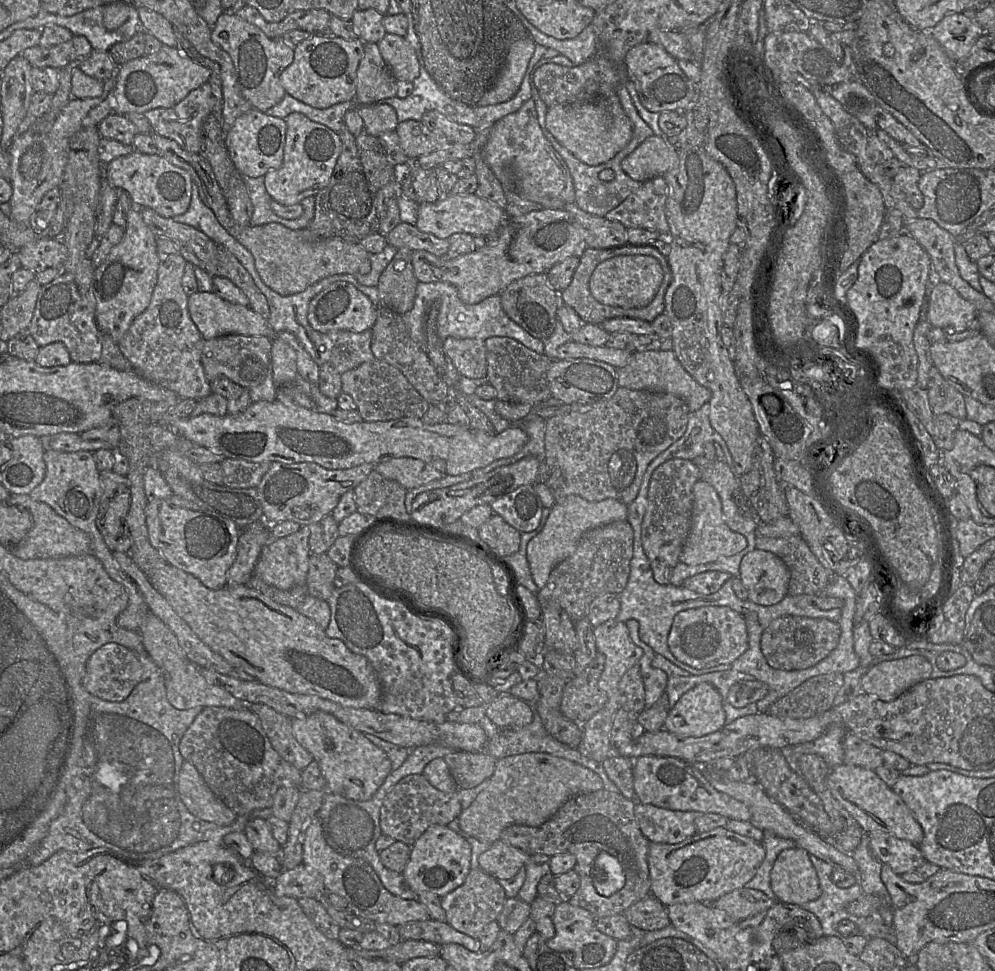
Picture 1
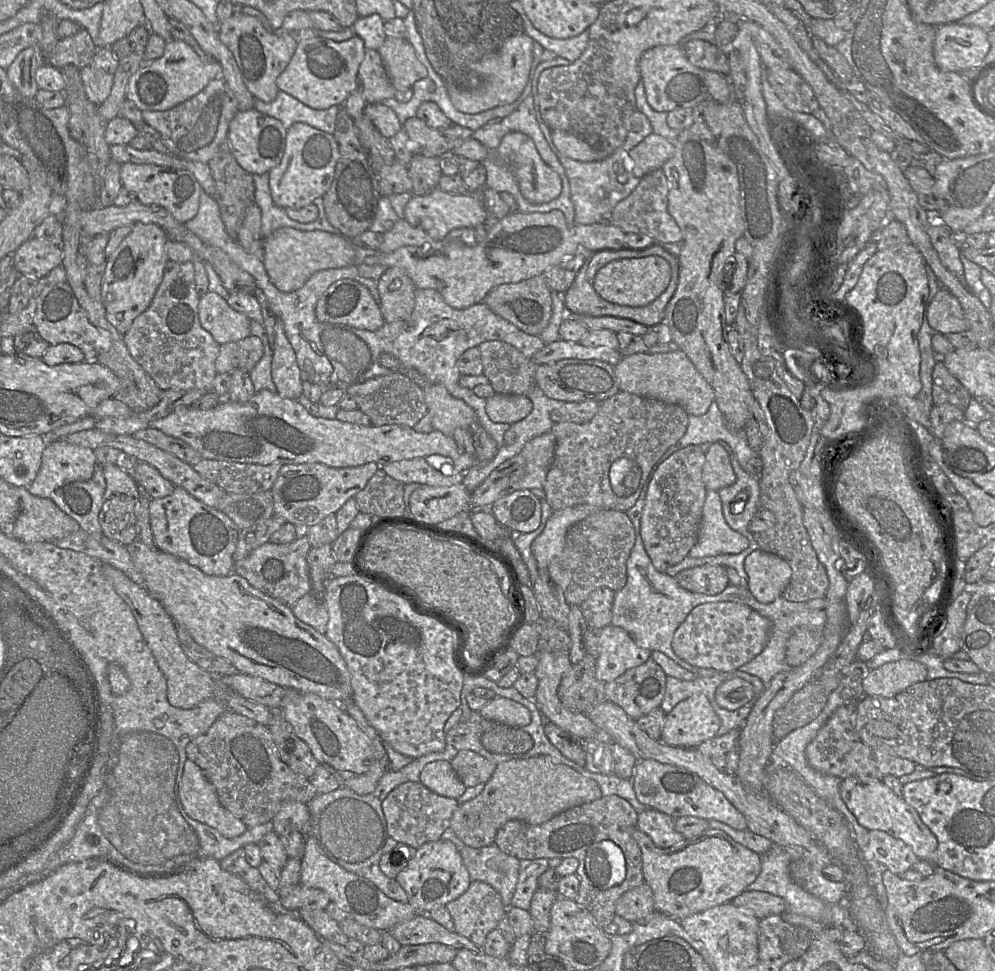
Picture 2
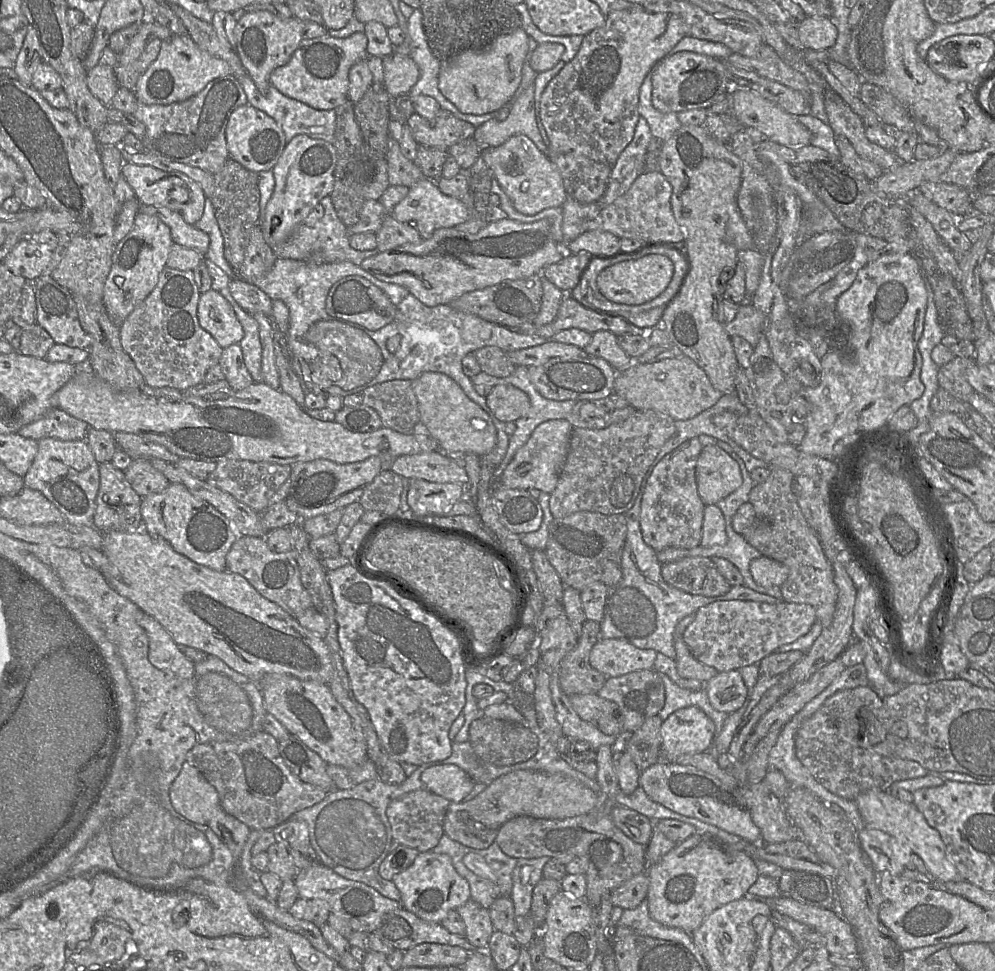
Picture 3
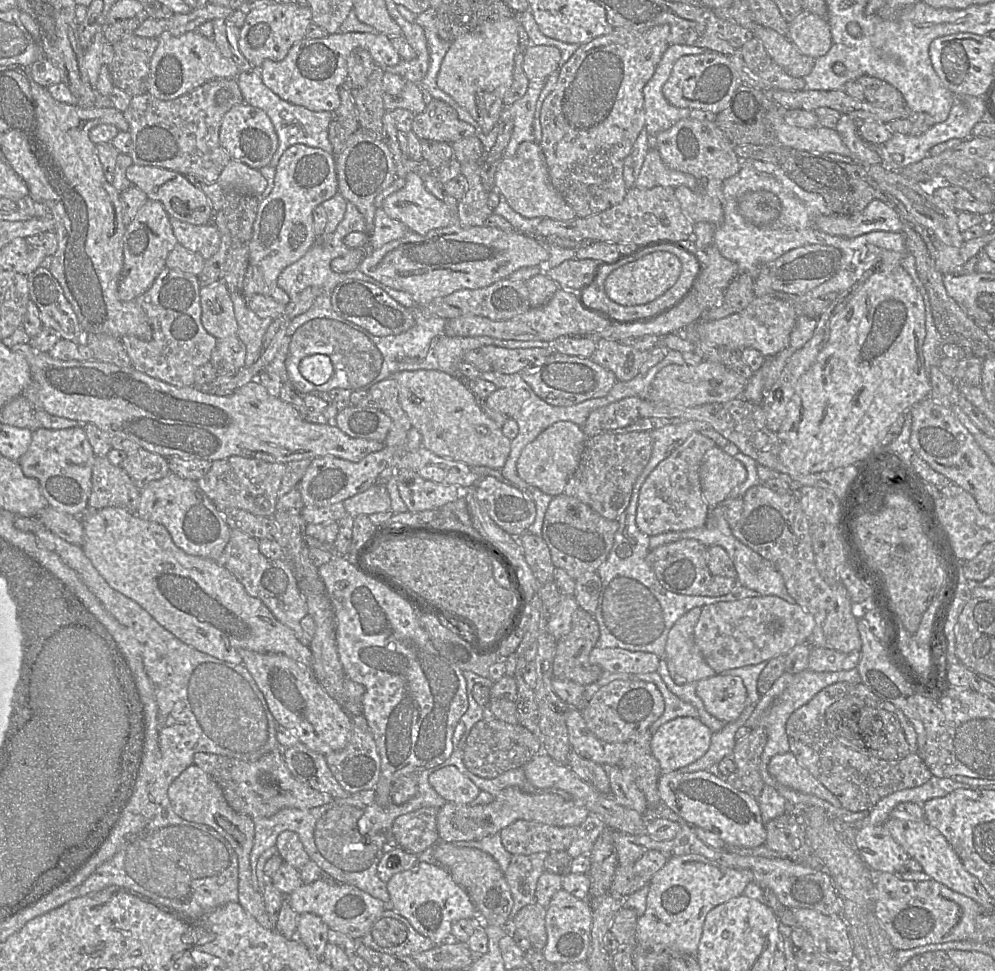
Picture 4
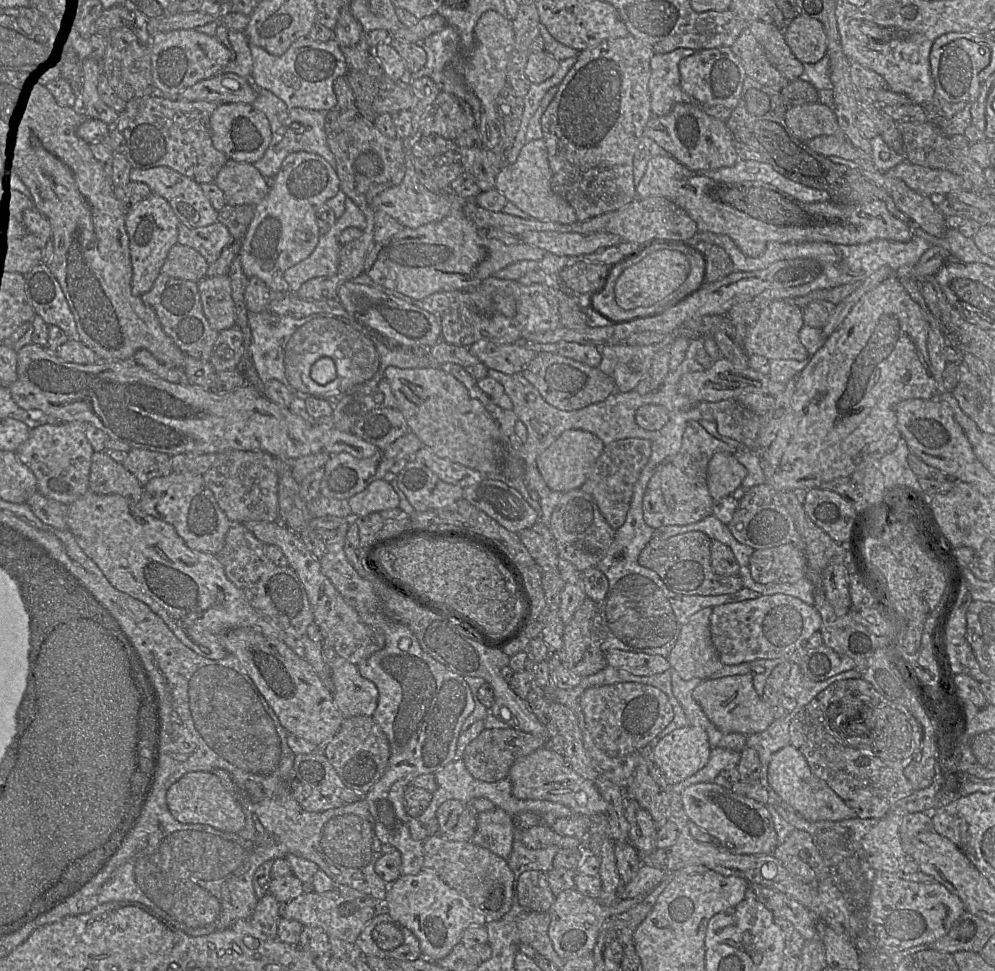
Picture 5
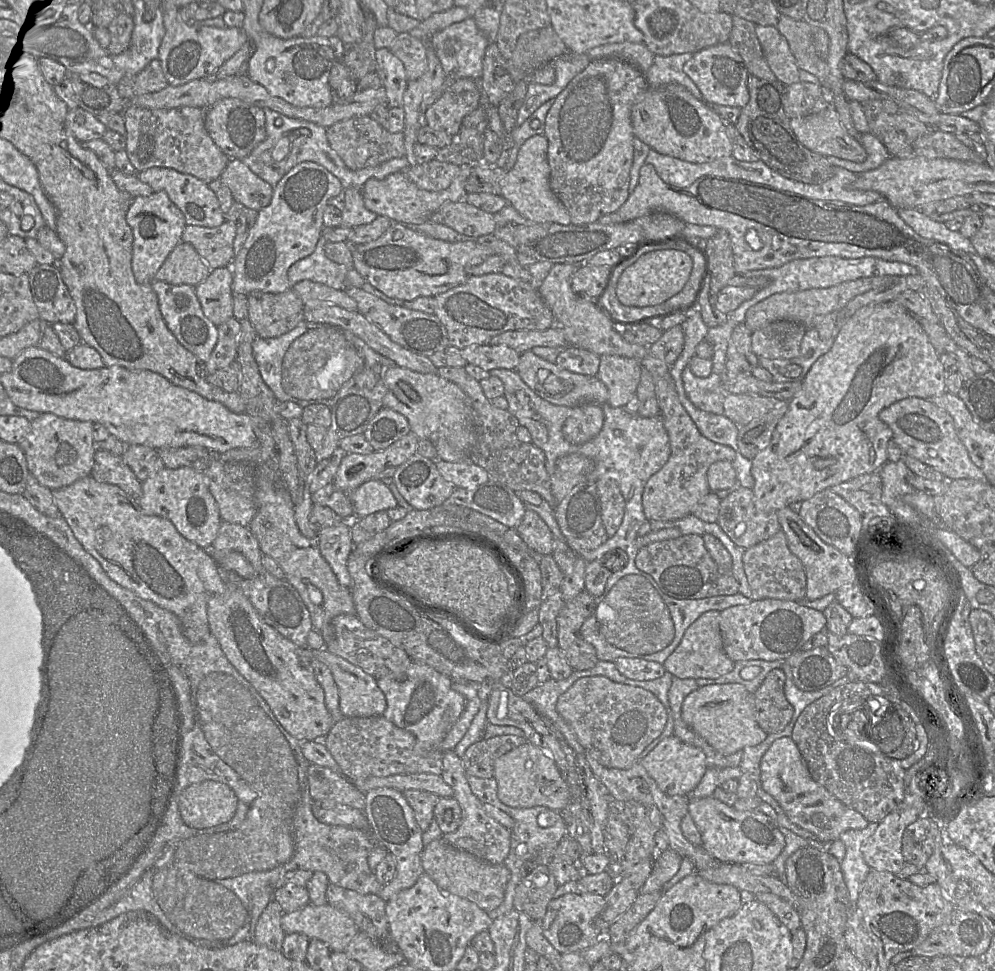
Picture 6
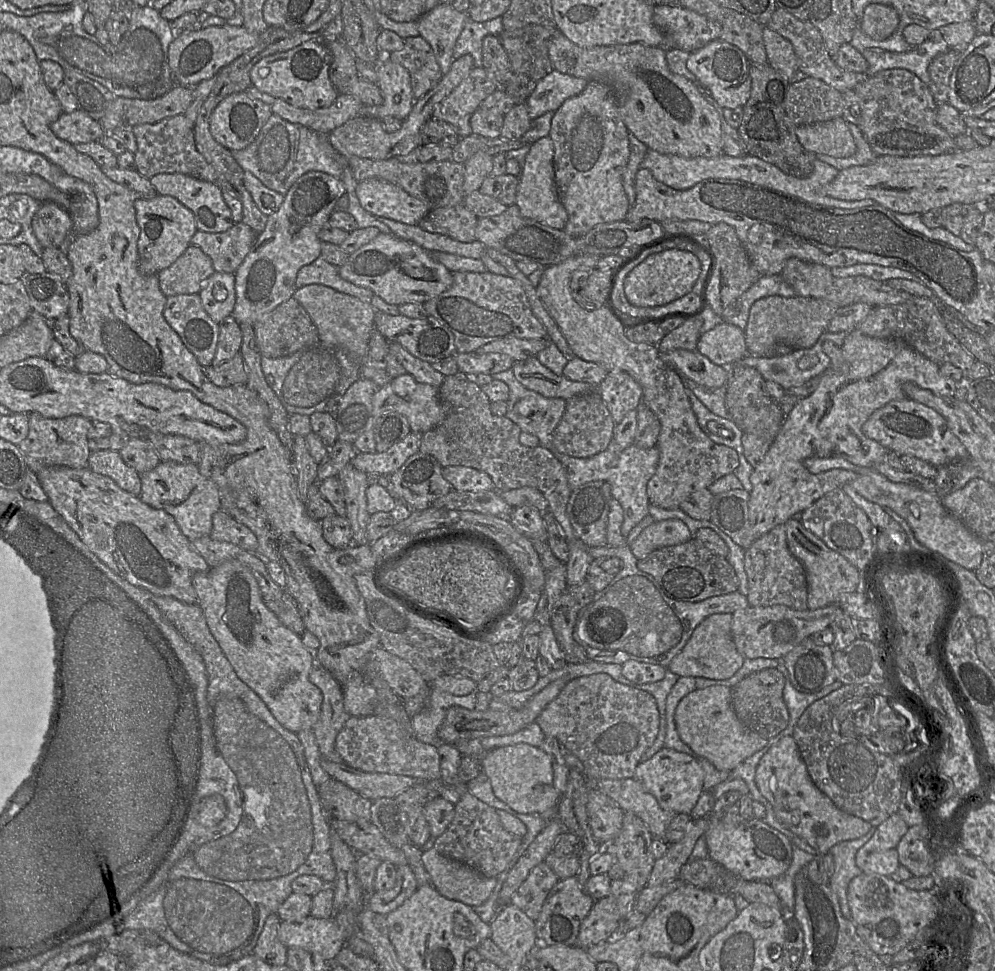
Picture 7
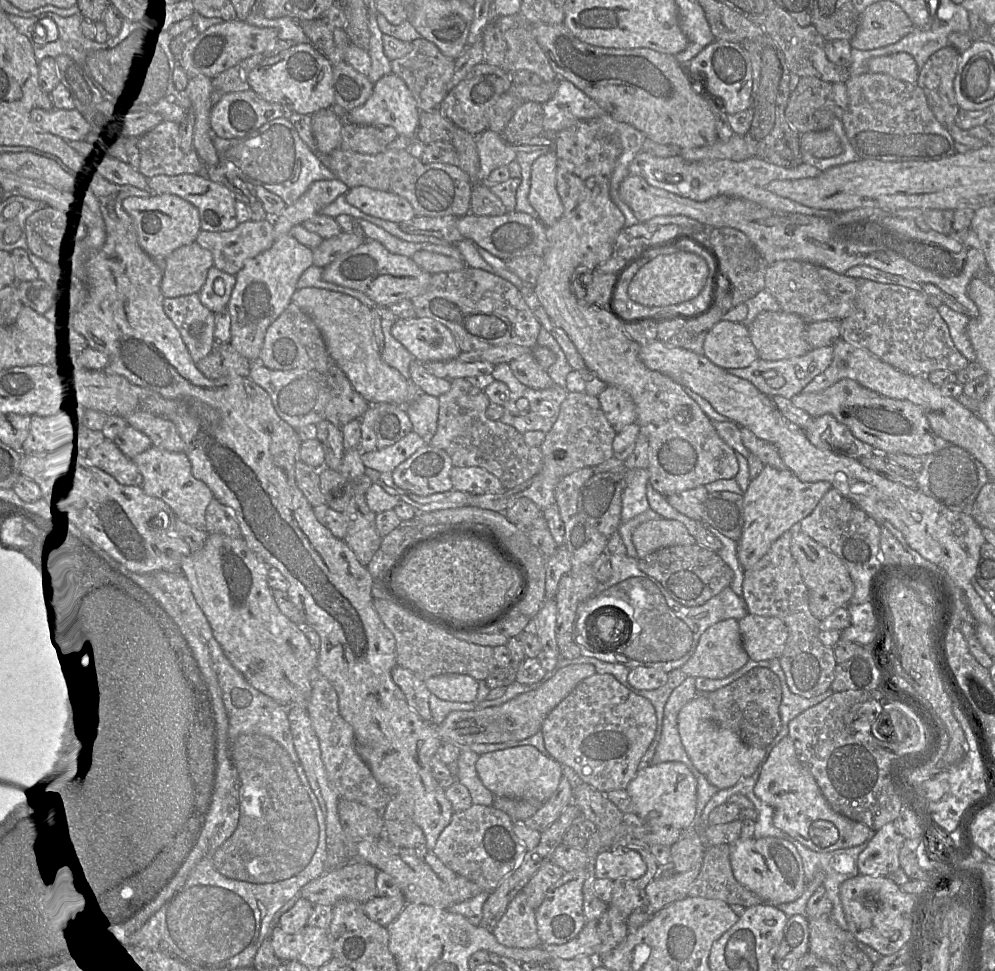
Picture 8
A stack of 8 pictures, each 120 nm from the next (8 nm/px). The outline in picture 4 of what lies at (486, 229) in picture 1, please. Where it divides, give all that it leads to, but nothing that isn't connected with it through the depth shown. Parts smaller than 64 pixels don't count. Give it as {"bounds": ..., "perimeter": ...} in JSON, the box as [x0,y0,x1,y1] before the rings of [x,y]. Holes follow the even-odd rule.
{"bounds":[381,172,455,235],"perimeter":[[[410,172],[404,180],[404,187],[382,203],[381,208],[390,218],[402,222],[410,232],[420,235],[455,223],[455,213],[425,188],[419,175]]]}

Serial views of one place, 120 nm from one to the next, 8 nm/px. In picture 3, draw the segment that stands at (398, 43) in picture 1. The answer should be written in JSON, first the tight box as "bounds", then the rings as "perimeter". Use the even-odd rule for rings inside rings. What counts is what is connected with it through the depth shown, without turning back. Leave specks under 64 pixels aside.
{"bounds":[383,50,420,98],"perimeter":[[[395,50],[383,58],[383,88],[391,98],[410,93],[420,77],[420,71],[410,55]]]}

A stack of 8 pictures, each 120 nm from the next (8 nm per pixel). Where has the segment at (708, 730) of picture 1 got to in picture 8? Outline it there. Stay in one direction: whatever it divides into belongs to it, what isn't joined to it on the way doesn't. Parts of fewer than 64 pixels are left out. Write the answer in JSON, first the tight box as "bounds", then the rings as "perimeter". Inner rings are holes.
{"bounds":[626,762,697,828],"perimeter":[[[663,762],[638,770],[626,788],[634,805],[634,814],[650,826],[691,828],[696,816],[697,780],[681,762]]]}

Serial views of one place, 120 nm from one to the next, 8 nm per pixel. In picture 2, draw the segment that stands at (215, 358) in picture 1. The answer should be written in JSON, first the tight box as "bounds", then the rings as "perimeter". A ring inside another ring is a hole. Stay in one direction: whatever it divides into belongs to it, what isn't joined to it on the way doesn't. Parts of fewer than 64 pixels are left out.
{"bounds":[215,335,264,373],"perimeter":[[[250,335],[241,340],[220,345],[218,357],[215,361],[217,373],[231,373],[241,369],[249,373],[264,354],[261,339]]]}

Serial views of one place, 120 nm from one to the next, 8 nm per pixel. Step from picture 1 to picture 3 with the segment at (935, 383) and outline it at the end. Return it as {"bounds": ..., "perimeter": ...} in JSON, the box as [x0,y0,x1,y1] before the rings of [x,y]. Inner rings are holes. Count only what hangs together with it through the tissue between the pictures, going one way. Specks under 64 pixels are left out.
{"bounds":[938,357,977,402],"perimeter":[[[954,357],[938,371],[939,386],[955,398],[968,402],[968,397],[976,392],[966,380],[966,370],[977,364],[973,358]]]}

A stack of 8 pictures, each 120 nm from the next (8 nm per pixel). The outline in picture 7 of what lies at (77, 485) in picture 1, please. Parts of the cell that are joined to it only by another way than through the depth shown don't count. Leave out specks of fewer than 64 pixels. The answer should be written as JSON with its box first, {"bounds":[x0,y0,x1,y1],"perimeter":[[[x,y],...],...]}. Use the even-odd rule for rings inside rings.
{"bounds":[17,413,92,474],"perimeter":[[[22,413],[22,414],[28,414],[29,433],[28,433],[27,437],[17,446],[23,453],[29,470],[32,470],[33,472],[35,472],[37,474],[43,468],[51,467],[51,466],[64,466],[64,467],[69,467],[69,468],[73,468],[73,469],[81,469],[81,468],[88,467],[88,459],[92,453],[88,447],[88,440],[89,440],[88,431],[91,427],[91,420],[89,420],[83,416],[79,416],[79,415],[71,415],[71,416],[65,417],[65,418],[45,418],[45,417],[41,416],[39,413]]]}

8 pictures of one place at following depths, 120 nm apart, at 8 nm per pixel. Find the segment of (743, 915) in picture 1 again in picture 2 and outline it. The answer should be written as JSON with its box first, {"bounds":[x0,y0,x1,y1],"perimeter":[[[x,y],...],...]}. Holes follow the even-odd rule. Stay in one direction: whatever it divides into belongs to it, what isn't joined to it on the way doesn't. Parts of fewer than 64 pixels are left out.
{"bounds":[731,890,786,920],"perimeter":[[[745,890],[731,903],[736,907],[752,912],[759,920],[771,915],[781,915],[786,911],[783,898],[763,891]]]}

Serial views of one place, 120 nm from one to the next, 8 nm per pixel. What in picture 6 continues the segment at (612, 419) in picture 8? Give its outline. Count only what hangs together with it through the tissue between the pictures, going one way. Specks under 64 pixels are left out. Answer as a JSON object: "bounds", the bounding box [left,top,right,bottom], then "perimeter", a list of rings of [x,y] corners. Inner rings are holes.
{"bounds":[597,355,641,407],"perimeter":[[[617,355],[600,356],[597,377],[608,389],[607,403],[612,407],[625,407],[636,394],[641,377],[641,362]]]}

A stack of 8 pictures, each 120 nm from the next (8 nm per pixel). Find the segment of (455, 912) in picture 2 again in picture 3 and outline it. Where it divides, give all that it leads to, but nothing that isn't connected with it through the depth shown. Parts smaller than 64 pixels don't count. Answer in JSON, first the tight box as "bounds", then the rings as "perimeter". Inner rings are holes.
{"bounds":[457,898,494,951],"perimeter":[[[471,898],[457,912],[465,923],[464,937],[479,951],[486,951],[489,939],[494,931],[489,910]]]}

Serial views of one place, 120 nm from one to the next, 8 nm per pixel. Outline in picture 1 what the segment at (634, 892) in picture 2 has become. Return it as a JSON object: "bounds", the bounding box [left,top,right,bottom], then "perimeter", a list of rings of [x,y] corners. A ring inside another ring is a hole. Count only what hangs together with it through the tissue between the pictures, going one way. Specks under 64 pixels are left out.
{"bounds":[624,894,670,931],"perimeter":[[[652,894],[634,903],[624,911],[631,926],[644,931],[653,931],[670,925],[667,907]]]}

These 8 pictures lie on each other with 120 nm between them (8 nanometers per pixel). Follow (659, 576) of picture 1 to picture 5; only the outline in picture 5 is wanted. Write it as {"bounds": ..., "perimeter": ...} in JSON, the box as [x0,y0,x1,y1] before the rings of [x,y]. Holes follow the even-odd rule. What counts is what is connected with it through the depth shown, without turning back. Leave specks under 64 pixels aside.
{"bounds":[642,420,736,527],"perimeter":[[[690,420],[686,424],[679,452],[670,462],[660,466],[647,484],[642,510],[649,527],[684,526],[711,514],[713,498],[707,486],[707,467],[711,457],[719,452],[734,456],[736,453],[733,447],[711,436],[698,421]]]}

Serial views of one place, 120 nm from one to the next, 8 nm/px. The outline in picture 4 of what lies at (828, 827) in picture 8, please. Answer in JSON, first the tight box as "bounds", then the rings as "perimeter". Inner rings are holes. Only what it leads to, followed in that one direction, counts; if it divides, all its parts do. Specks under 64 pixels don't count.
{"bounds":[768,751,842,808],"perimeter":[[[791,751],[772,757],[768,765],[768,771],[784,786],[804,794],[814,795],[836,808],[842,806],[839,799],[830,790],[798,763]]]}

